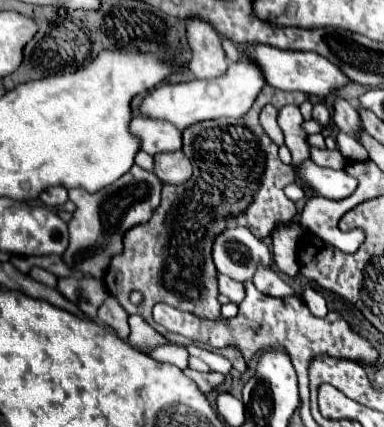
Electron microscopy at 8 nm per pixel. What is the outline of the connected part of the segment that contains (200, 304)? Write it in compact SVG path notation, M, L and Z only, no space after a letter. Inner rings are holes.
M265 85L255 99L253 107L245 117L241 119L217 119L217 121L201 121L197 125L191 125L183 131L183 153L193 163L193 175L183 185L169 185L163 183L161 191L161 203L153 211L151 219L147 223L139 223L131 227L123 235L123 253L113 255L109 269L103 277L109 293L123 305L127 313L141 315L147 323L153 323L151 309L155 303L167 303L181 311L195 313L197 317L221 317L219 313L219 291L217 291L217 271L213 269L211 261L211 243L213 237L227 227L249 227L249 231L255 233L255 237L267 237L271 231L291 221L295 215L295 205L291 199L285 197L283 187L293 181L293 167L285 165L277 155L277 145L265 135L261 129L257 115L267 105L273 103L277 109L283 105L301 105L307 101L305 93L285 93L277 91L269 85ZM133 291L143 293L143 301L139 305L133 305L129 295Z

